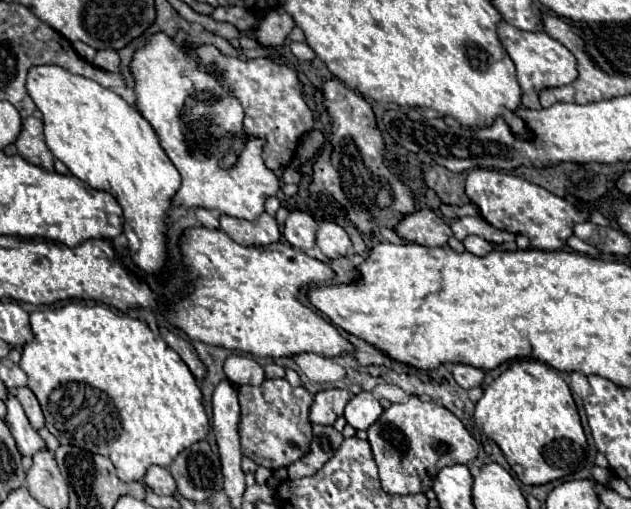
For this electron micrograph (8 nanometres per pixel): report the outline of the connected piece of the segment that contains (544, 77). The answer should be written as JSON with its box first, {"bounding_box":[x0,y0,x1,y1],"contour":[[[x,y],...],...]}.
{"bounding_box":[499,22,579,109],"contour":[[[501,22],[499,24],[499,38],[517,68],[517,80],[519,80],[519,86],[523,88],[523,106],[525,108],[541,109],[539,102],[541,90],[555,88],[555,86],[567,86],[579,76],[575,56],[563,44],[553,40],[545,32],[523,32],[507,22]]]}

